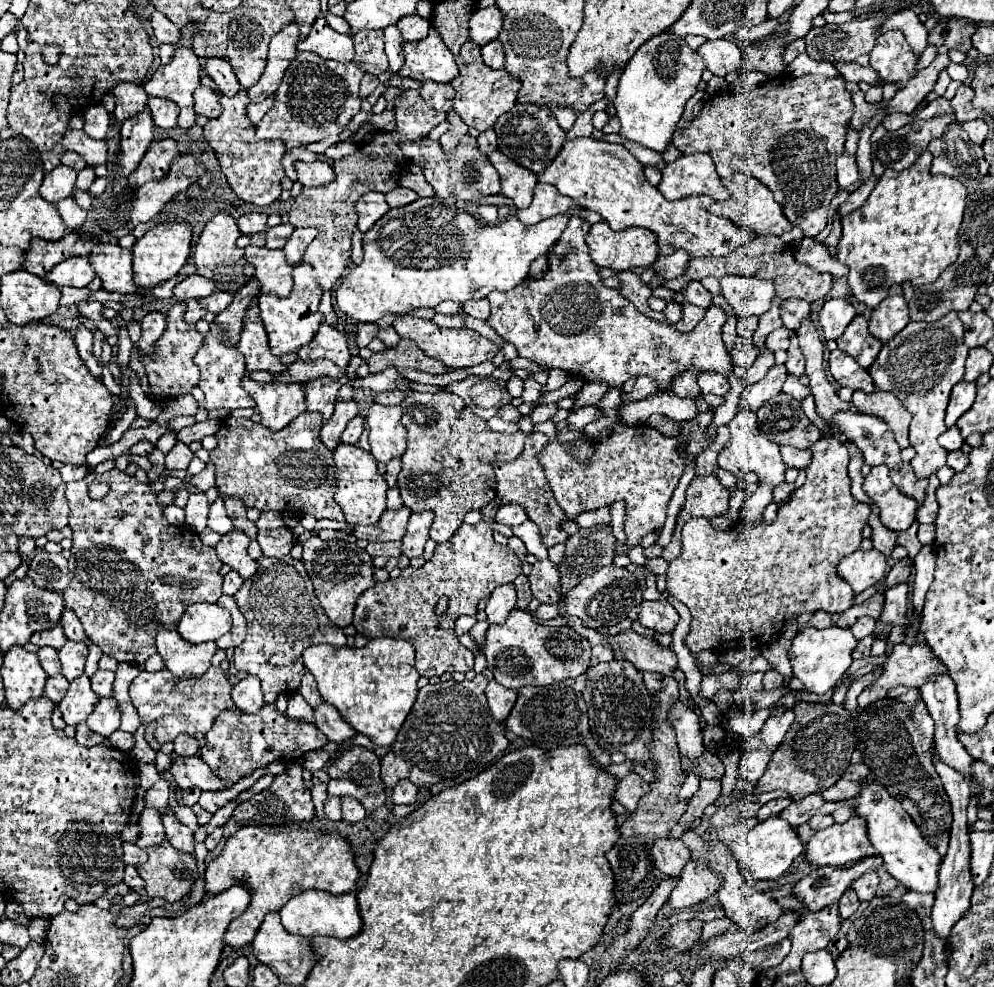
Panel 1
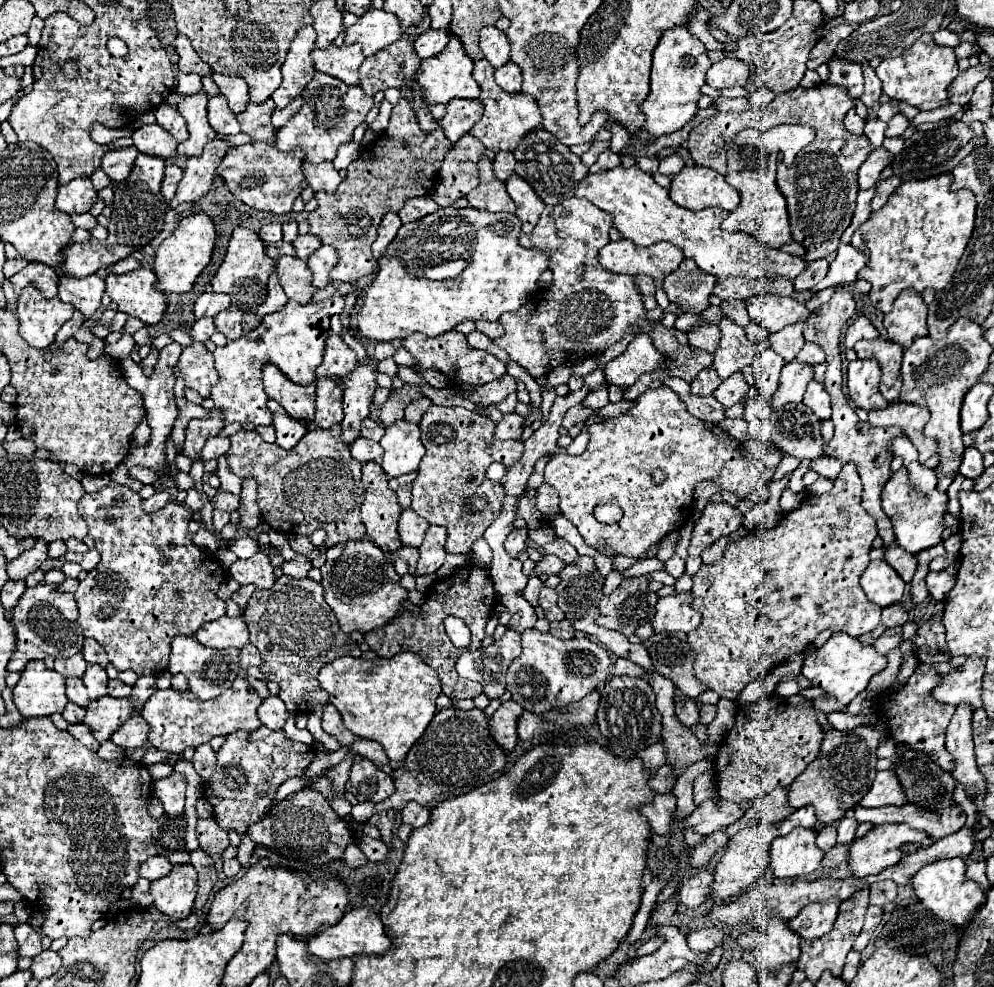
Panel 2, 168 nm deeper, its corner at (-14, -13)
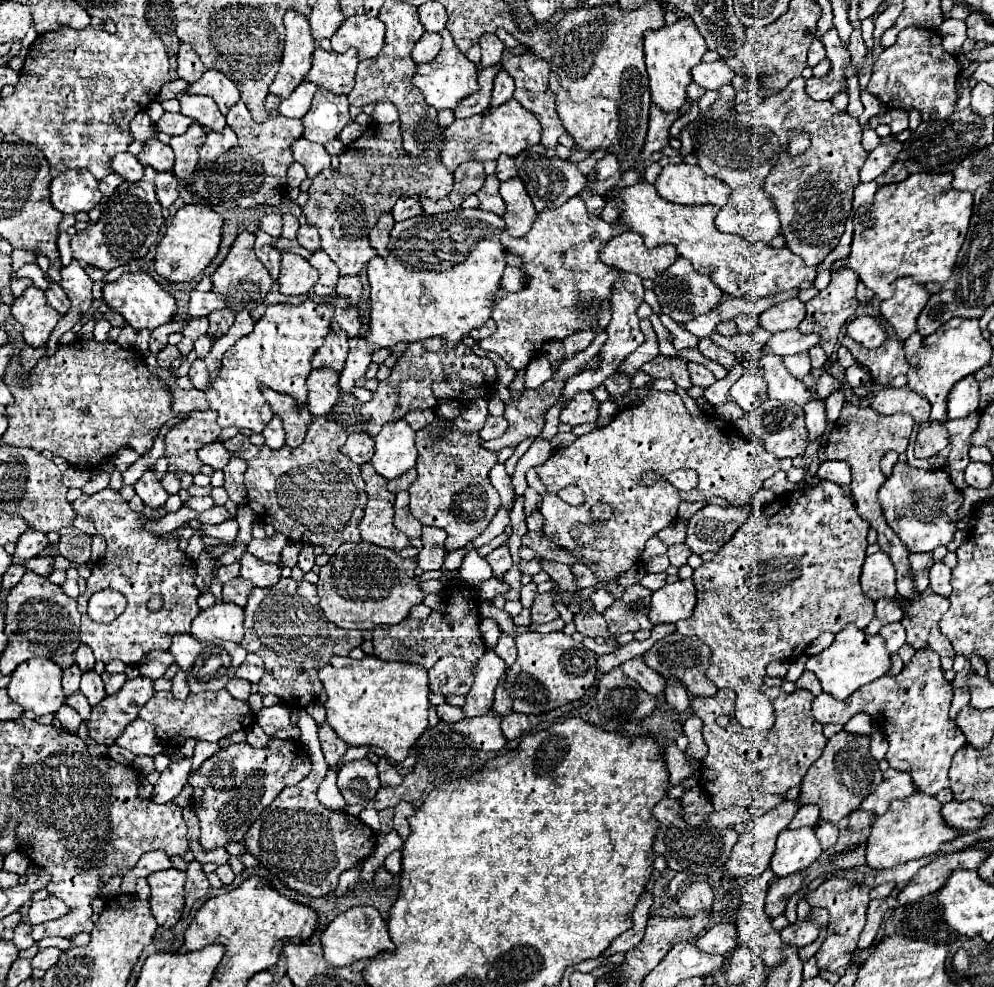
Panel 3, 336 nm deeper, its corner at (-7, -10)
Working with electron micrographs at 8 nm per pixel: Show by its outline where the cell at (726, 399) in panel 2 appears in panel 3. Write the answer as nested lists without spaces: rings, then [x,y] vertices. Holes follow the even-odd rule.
[[[738,363],[734,369],[730,369],[728,377],[724,377],[724,379],[716,381],[712,387],[708,387],[708,389],[704,391],[706,401],[708,401],[708,403],[712,403],[712,405],[730,403],[730,401],[732,401],[732,397],[730,397],[730,387],[732,387],[740,377],[742,377],[742,373],[744,373],[744,367]]]

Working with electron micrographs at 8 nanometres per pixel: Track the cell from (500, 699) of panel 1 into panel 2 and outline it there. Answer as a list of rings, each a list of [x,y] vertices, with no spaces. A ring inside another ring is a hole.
[[[509,700],[509,702],[503,702],[497,712],[491,716],[489,720],[489,726],[491,726],[491,734],[493,738],[499,742],[499,746],[503,746],[507,752],[513,750],[513,746],[517,744],[519,736],[517,736],[517,722],[519,722],[519,716],[523,714],[523,708]]]

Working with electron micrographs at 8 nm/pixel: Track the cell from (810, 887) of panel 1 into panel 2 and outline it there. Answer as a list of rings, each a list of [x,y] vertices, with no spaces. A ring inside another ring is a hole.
[[[839,898],[811,902],[795,918],[789,920],[789,926],[801,938],[819,938],[821,934],[827,934],[835,924],[837,908],[839,908]]]

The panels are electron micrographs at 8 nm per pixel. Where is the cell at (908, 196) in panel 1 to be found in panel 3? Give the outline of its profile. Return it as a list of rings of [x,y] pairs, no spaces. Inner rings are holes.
[[[952,173],[910,175],[902,183],[878,187],[874,201],[868,207],[858,207],[854,211],[854,239],[846,267],[856,271],[860,275],[860,281],[872,289],[878,299],[884,301],[894,295],[894,281],[898,277],[914,277],[916,283],[946,283],[950,279],[972,217],[972,193],[952,189],[952,177]]]

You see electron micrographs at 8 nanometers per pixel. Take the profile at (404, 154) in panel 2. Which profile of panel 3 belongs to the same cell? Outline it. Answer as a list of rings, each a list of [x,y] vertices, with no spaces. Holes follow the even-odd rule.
[[[400,123],[368,125],[366,131],[340,155],[338,169],[324,169],[308,189],[308,203],[302,207],[308,223],[320,229],[322,251],[338,265],[340,275],[358,275],[376,257],[368,241],[368,227],[374,227],[382,213],[392,211],[398,197],[444,197],[452,191],[452,175],[442,163],[418,165],[402,151]]]

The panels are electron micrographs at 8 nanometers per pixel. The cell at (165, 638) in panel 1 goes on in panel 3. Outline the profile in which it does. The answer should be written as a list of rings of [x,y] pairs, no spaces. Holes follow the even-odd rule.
[[[180,633],[172,637],[170,653],[176,657],[176,663],[186,673],[192,693],[222,689],[234,677],[236,669],[244,663],[244,659],[248,655],[246,649],[242,649],[238,643],[230,643],[230,641],[218,641],[218,643],[198,641],[192,635],[180,635]]]

